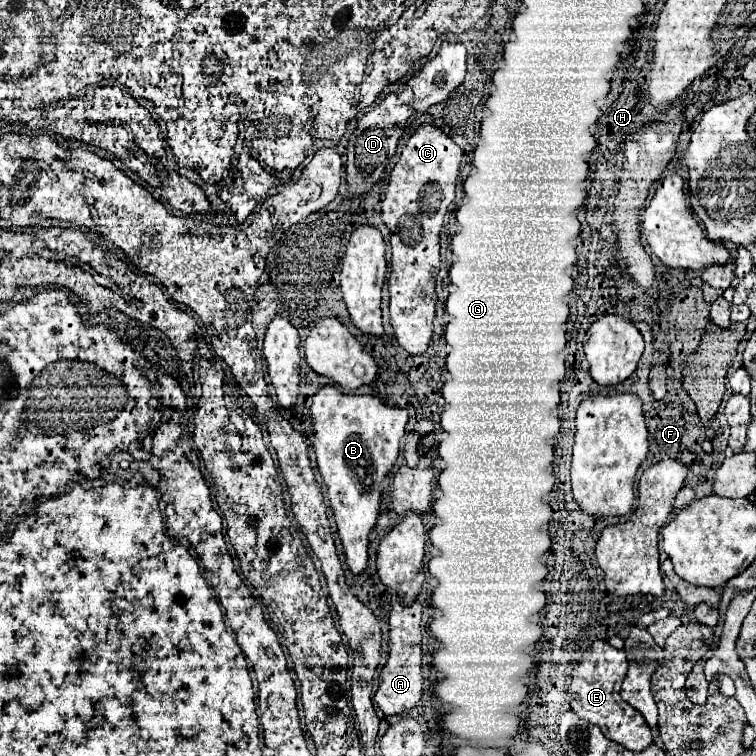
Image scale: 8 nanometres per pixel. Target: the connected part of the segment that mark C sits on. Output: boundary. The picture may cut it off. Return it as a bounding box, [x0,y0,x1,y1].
[382,125,462,355]

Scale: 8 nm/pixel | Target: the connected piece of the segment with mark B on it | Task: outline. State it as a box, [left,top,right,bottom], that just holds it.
[310,385,408,575]

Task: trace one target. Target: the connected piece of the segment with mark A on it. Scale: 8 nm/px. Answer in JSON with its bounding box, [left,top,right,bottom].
[376,595,422,717]

